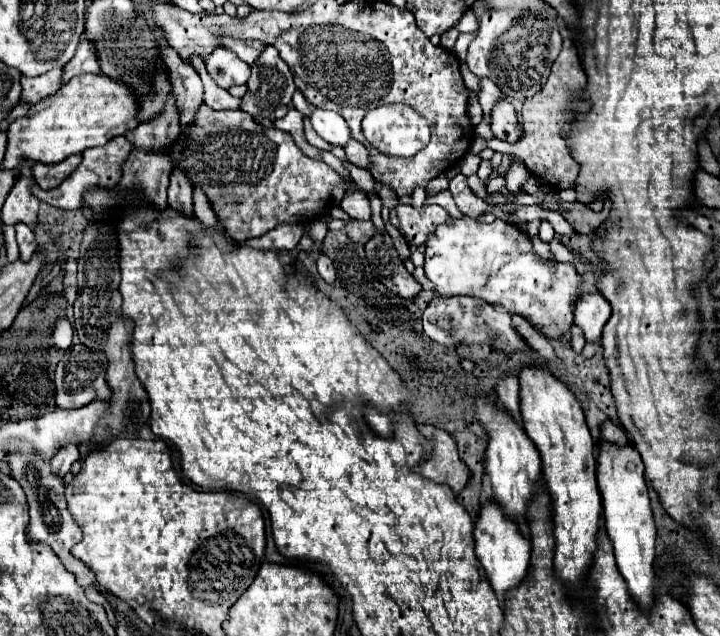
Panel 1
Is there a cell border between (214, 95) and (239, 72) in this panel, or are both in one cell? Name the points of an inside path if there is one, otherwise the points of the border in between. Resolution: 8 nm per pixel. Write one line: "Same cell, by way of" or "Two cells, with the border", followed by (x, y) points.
Two cells, with the border (205, 62), (207, 71), (209, 72), (209, 75), (215, 80), (215, 83), (217, 83), (219, 87), (228, 90)

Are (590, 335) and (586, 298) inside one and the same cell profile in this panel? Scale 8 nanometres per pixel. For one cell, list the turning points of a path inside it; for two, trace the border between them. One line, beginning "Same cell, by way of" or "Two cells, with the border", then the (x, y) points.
Same cell, by way of (592, 304)

